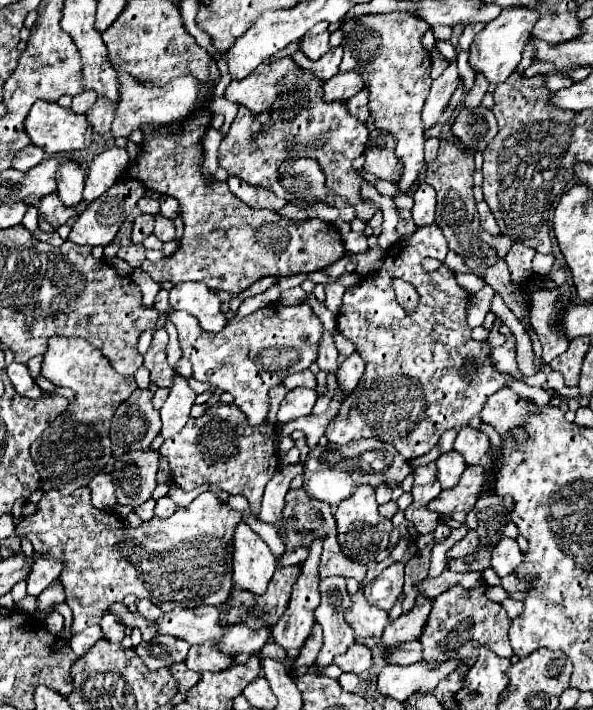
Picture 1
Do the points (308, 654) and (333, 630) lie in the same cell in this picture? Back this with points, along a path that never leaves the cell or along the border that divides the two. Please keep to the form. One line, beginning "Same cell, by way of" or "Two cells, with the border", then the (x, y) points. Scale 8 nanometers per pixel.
Two cells, with the border (315, 622), (318, 622), (318, 624), (320, 624), (323, 630), (323, 646), (315, 662)

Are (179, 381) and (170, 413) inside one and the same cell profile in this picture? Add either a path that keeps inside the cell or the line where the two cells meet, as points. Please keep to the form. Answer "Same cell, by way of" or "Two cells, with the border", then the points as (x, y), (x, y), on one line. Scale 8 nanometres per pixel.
Same cell, by way of (184, 399)

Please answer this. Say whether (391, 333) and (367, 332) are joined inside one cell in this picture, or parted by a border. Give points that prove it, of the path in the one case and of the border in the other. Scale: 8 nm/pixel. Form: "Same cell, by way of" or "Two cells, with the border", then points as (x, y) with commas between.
Same cell, by way of (379, 333)

